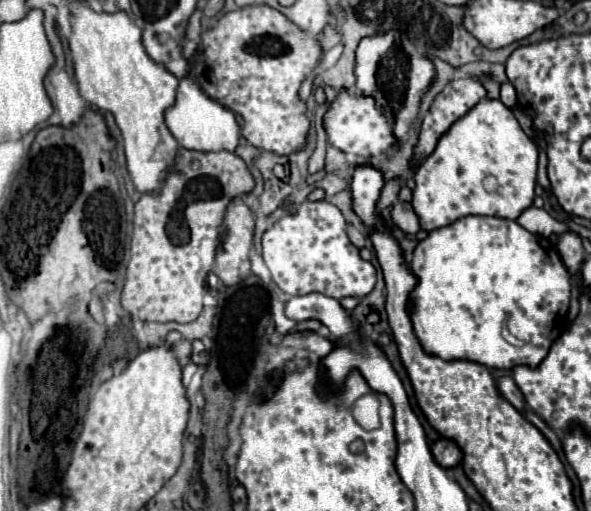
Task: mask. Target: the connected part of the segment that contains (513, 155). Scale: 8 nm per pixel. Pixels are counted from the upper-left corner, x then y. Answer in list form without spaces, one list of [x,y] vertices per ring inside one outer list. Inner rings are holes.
[[[501,100],[479,102],[479,106],[475,106],[475,110],[469,110],[463,118],[459,118],[459,122],[455,122],[455,126],[451,126],[451,130],[439,140],[435,154],[431,154],[431,158],[427,158],[419,166],[419,170],[415,172],[417,186],[413,190],[411,206],[419,218],[421,228],[431,232],[435,228],[453,224],[455,220],[469,216],[469,214],[517,220],[523,210],[533,206],[537,184],[537,156],[539,156],[537,146],[521,130],[517,118]],[[487,176],[497,178],[497,190],[495,192],[487,192],[483,188],[483,180]]]

